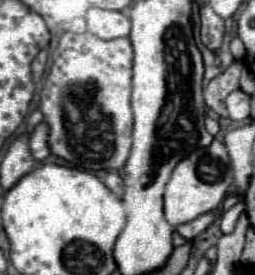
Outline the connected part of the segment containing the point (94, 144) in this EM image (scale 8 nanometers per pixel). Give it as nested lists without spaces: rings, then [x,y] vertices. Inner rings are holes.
[[[65,33],[53,53],[53,65],[43,85],[39,101],[39,111],[43,113],[43,121],[49,125],[51,153],[85,171],[121,169],[131,151],[133,126],[131,93],[133,93],[133,45],[129,43],[129,35],[117,39],[99,39],[91,33],[81,33],[81,35]]]

